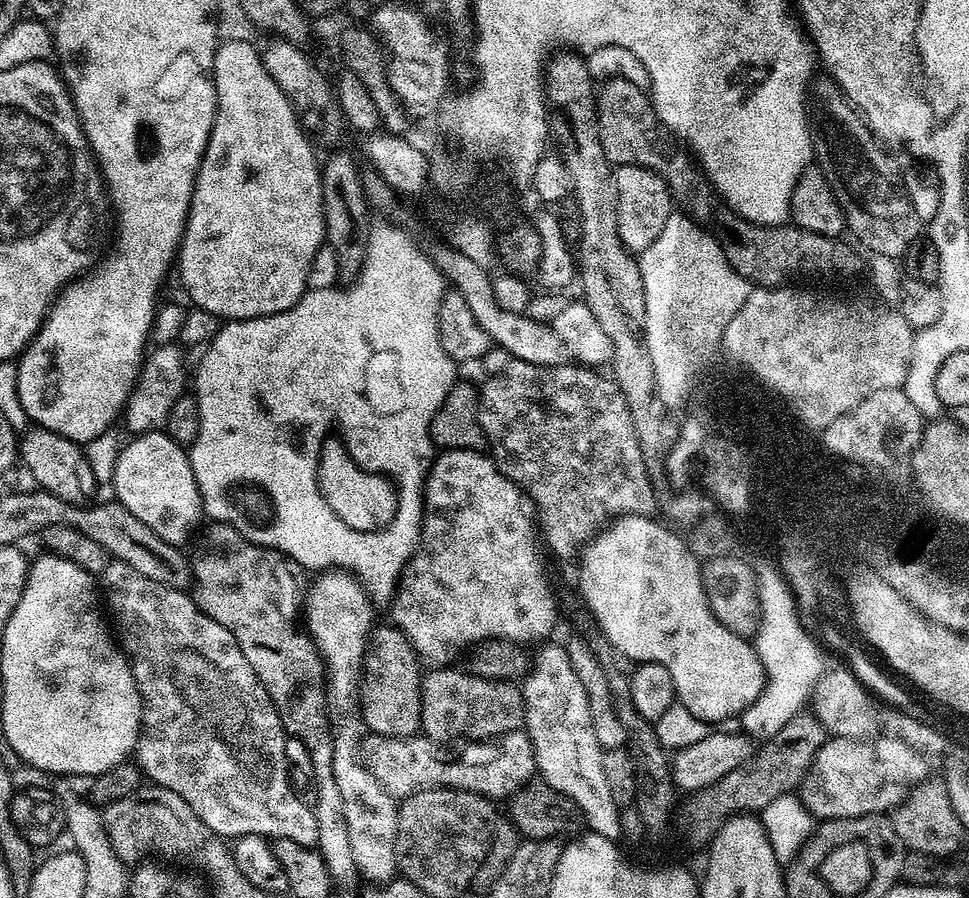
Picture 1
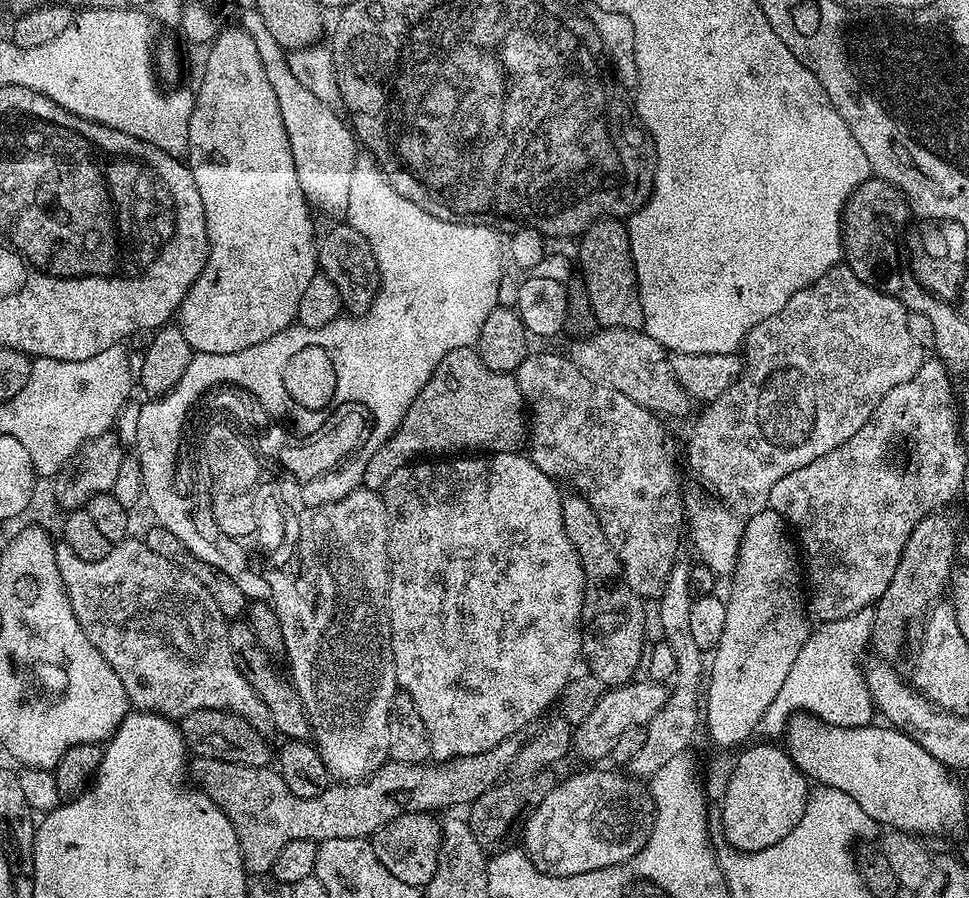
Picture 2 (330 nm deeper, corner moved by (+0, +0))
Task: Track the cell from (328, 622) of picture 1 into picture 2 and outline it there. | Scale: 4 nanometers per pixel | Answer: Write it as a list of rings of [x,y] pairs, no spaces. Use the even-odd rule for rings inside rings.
[[[361,486],[353,495],[338,501],[337,504],[324,504],[320,508],[307,509],[298,520],[298,535],[294,541],[294,551],[289,556],[287,564],[279,565],[277,572],[280,573],[276,577],[273,575],[270,580],[272,585],[270,603],[276,609],[276,617],[282,626],[284,648],[286,653],[288,652],[288,662],[292,666],[290,682],[302,702],[304,713],[308,716],[308,727],[314,737],[314,743],[320,752],[322,762],[326,762],[329,777],[341,785],[371,780],[377,770],[383,768],[390,760],[392,728],[390,708],[398,691],[394,654],[392,653],[392,631],[388,625],[390,565],[388,562],[388,515],[383,499],[379,495],[370,494],[365,487]]]

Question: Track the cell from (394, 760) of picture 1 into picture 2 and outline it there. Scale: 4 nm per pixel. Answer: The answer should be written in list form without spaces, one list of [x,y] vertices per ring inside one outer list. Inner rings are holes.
[[[640,683],[624,684],[621,688],[605,691],[604,696],[598,698],[598,706],[594,706],[590,718],[575,725],[572,734],[572,752],[575,755],[580,755],[584,760],[607,761],[620,735],[626,734],[626,730],[631,728],[644,728],[666,706],[670,693],[668,684]]]

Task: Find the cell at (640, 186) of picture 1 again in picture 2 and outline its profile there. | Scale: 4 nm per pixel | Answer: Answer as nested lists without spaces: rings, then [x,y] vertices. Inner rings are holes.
[[[596,218],[583,229],[580,240],[580,272],[588,291],[588,304],[596,315],[597,325],[606,328],[644,327],[644,311],[636,267],[632,261],[628,226],[620,218]]]

